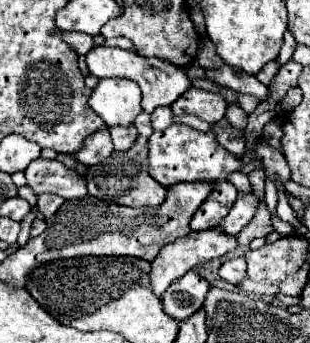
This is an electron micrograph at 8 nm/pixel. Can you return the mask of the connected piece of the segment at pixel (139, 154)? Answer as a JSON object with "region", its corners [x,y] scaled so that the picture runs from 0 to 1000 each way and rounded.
{"region":[[[455,329],[435,347],[435,370],[448,382],[448,399],[435,423],[410,446],[358,446],[345,469],[287,487],[281,504],[281,551],[287,569],[332,580],[332,586],[365,586],[377,598],[416,598],[416,603],[506,603],[532,586],[539,551],[526,539],[500,534],[500,522],[474,499],[474,446],[481,446],[481,399],[494,388],[487,353],[474,329]]]}

